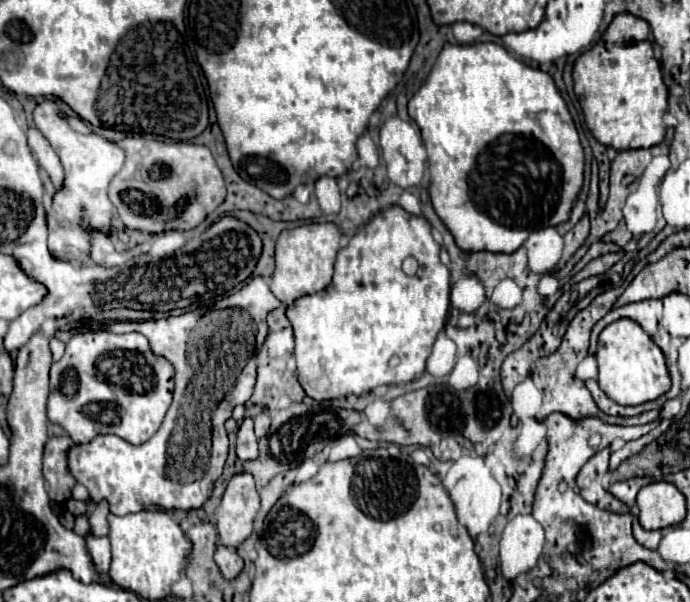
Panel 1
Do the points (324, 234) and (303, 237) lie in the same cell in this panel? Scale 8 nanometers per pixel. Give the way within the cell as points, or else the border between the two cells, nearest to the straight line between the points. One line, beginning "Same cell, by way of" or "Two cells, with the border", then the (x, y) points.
Same cell, by way of (313, 236)

